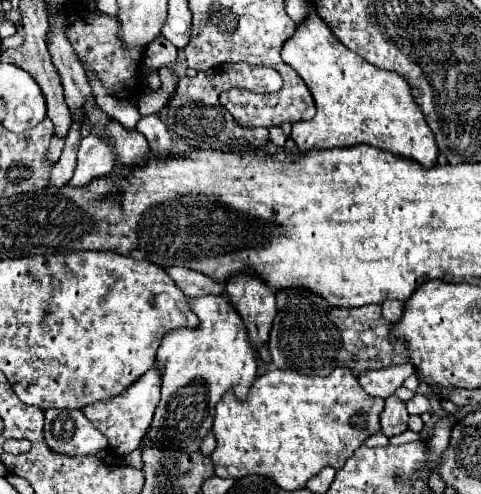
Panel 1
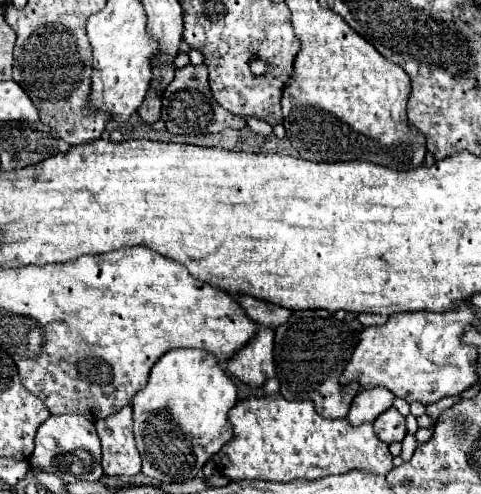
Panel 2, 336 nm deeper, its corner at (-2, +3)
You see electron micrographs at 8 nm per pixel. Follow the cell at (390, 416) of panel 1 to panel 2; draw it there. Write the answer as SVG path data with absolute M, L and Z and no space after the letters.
M390 407L382 415L378 415L378 419L374 421L374 431L376 431L378 439L382 439L384 443L390 445L390 443L402 441L406 437L406 421L394 407Z

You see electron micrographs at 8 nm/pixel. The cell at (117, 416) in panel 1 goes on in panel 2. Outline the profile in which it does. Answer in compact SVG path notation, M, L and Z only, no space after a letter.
M132 407L98 419L96 429L102 441L102 467L110 477L134 477L140 473L140 457L132 433Z

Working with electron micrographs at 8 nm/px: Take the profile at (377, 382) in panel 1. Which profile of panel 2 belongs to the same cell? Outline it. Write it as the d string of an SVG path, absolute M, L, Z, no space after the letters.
M376 387L370 391L362 391L354 397L352 407L348 411L348 423L350 425L362 425L362 423L370 423L374 421L380 413L384 413L386 409L392 407L394 395L390 395L388 389L384 387Z

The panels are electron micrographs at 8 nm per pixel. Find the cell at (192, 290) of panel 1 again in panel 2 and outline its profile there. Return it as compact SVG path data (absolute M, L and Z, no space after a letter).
M242 295L242 297L236 297L236 299L242 305L242 309L246 311L246 315L252 317L252 321L266 325L270 329L276 329L278 325L288 321L290 315L292 315L292 311L286 309L286 307L278 307L278 305L272 305L268 301L262 301L262 299L256 299L256 297L250 297L250 295Z

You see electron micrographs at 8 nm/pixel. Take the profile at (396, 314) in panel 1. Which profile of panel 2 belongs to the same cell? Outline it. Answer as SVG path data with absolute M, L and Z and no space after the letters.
M360 313L358 315L358 321L362 323L362 325L384 325L386 321L388 321L388 317L386 315L372 315L372 313Z

